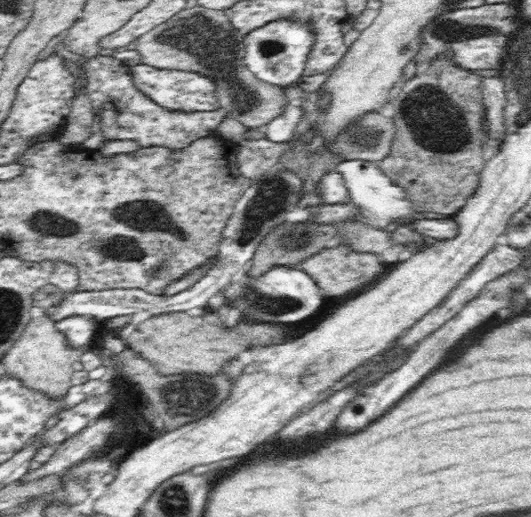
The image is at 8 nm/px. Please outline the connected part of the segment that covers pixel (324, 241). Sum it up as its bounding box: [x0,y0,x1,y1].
[246,223,338,279]

